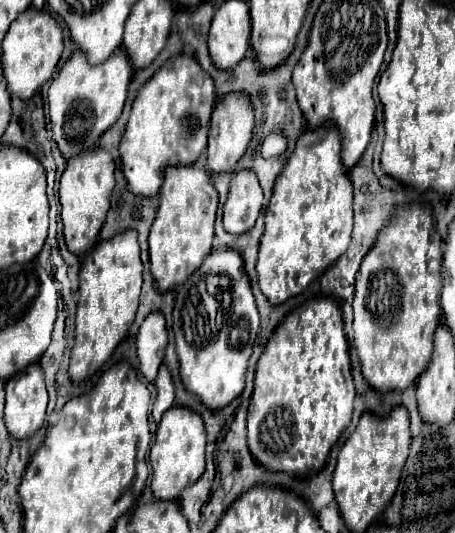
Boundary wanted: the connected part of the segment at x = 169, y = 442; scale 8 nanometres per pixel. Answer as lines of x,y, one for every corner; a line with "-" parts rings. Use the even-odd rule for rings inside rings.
173,406
169,408
169,412
165,412
157,428
155,444
149,456
149,462
153,468
151,490
157,500
177,502
181,498
181,492
187,486
195,484
195,480
205,472
205,444
207,444
205,426
197,412
191,412
189,408
179,408
179,406

